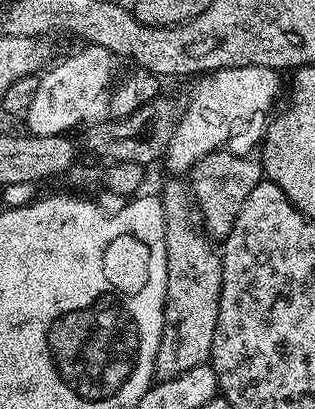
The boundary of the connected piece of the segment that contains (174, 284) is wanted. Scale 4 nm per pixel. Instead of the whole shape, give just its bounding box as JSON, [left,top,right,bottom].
[157,179,221,378]

